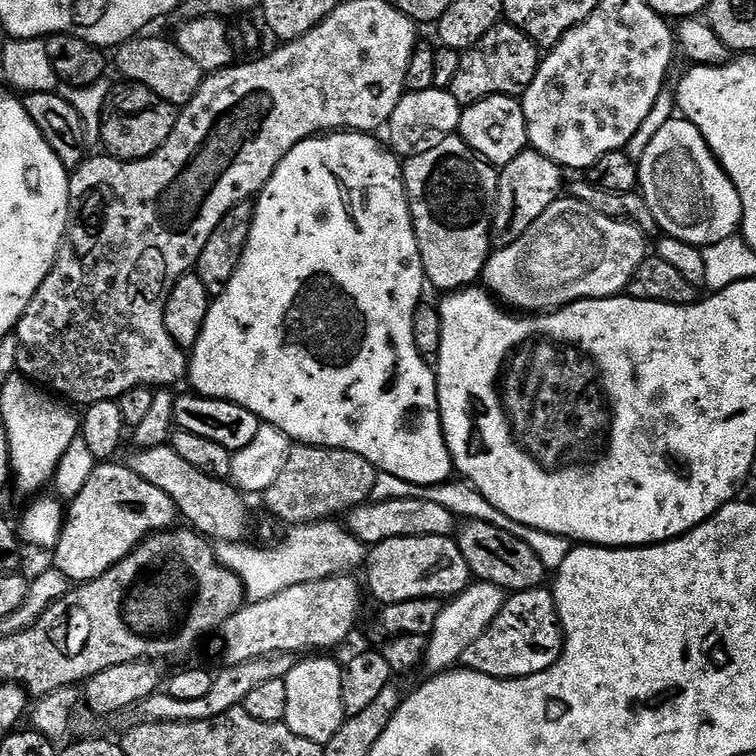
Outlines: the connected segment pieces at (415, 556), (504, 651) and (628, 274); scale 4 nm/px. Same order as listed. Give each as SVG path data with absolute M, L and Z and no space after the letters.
M415 536L414 538L390 538L386 542L375 545L369 551L366 563L368 570L368 588L372 596L380 600L381 605L407 600L440 600L455 598L468 589L473 579L468 569L466 558L462 558L462 550L455 539L446 536Z
M547 587L531 588L525 592L517 592L509 595L504 601L504 608L494 622L473 642L462 654L460 664L470 669L471 672L493 676L499 680L520 680L523 676L533 676L539 672L545 672L550 666L556 664L564 650L565 629L560 626L560 615L556 612L556 598Z
M561 198L529 232L489 255L483 279L497 301L524 314L543 314L579 300L605 300L627 289L634 270L649 255L650 244L648 248L644 240L646 233L636 224L598 214L580 200Z

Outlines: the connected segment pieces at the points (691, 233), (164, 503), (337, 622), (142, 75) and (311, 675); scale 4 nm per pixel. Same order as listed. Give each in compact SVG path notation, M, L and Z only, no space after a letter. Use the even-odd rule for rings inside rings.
M674 118L666 122L638 157L638 167L639 191L646 198L661 233L687 244L707 246L740 232L742 202L738 190L708 149L700 131L688 120Z
M97 463L86 486L67 509L60 540L54 549L54 566L70 582L97 580L129 556L146 537L167 532L177 523L178 511L170 494L158 490L146 478L138 478L127 463L116 463Z
M352 574L339 575L328 577L322 581L304 582L301 585L291 586L288 590L284 590L280 594L275 594L272 598L266 598L265 601L258 601L256 603L245 603L243 608L234 613L224 624L222 629L222 637L224 636L224 656L229 665L241 664L242 662L250 662L257 660L263 656L279 656L281 654L312 654L317 650L328 650L324 648L336 648L352 631L356 628L356 619L360 616L360 588L356 585L356 576Z
M141 34L119 45L114 52L114 68L125 76L125 81L154 90L154 94L166 102L177 106L190 103L202 86L205 72L198 66L198 62L194 62L194 58L182 54L182 50L171 39L159 40L156 36L148 35Z
M316 654L311 658L301 659L290 670L290 674L284 677L286 682L286 718L283 723L287 724L295 736L301 736L321 746L328 744L330 738L334 738L334 734L338 734L338 730L346 719L344 703L342 702L343 667L339 663L336 665L334 661L327 660L324 656L327 655Z

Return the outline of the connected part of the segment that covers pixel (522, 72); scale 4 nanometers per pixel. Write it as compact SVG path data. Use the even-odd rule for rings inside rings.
M501 22L467 53L463 67L458 70L451 84L451 94L461 106L474 104L488 96L519 97L530 86L530 82L534 82L541 59L535 40L515 25Z

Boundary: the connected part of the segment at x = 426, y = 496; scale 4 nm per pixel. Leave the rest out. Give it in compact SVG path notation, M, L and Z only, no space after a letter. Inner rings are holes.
M381 473L377 475L372 491L372 500L388 501L394 497L418 497L424 501L437 502L440 506L454 513L462 520L480 520L489 522L490 525L499 529L506 530L507 533L514 534L515 537L522 538L524 542L541 558L546 570L556 572L566 562L568 553L572 552L573 541L566 539L564 536L552 535L549 532L534 530L533 527L523 526L522 523L509 518L502 511L498 510L481 492L474 489L470 484L462 480L448 480L442 484L419 485L414 483L403 482L402 478L396 478L394 475Z

